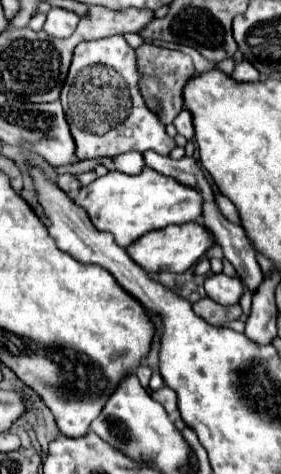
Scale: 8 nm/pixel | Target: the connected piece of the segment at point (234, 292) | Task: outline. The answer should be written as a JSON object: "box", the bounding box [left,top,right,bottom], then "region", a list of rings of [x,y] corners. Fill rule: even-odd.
{"box":[205,274,243,306],"region":[[[213,274],[205,280],[205,292],[211,300],[215,300],[221,306],[231,306],[237,304],[239,298],[243,296],[243,288],[241,288],[241,280],[239,278],[231,278],[225,274]]]}

